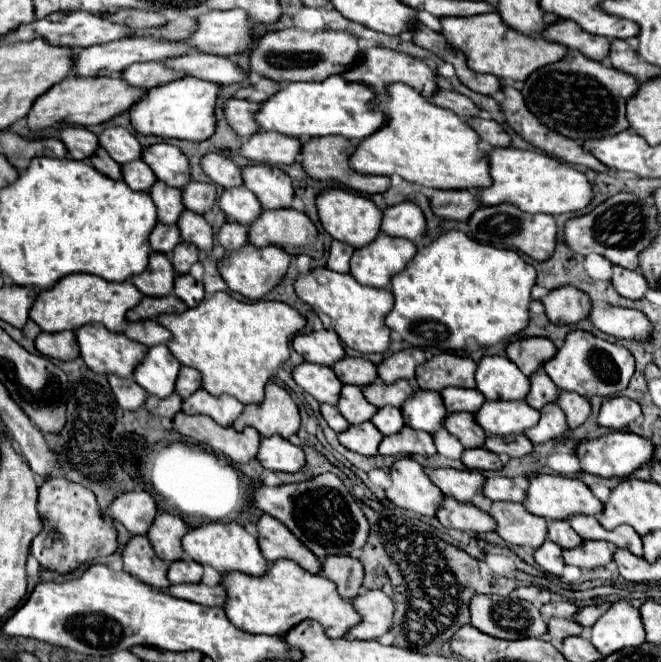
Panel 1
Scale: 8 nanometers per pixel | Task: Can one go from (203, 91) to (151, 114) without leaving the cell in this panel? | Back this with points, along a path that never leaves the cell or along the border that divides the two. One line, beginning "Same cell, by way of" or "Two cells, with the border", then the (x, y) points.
Same cell, by way of (176, 101)

